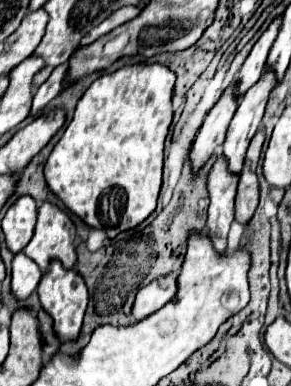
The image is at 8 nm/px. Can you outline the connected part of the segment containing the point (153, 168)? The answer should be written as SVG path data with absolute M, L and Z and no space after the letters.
M128 65L98 77L76 105L74 117L52 149L44 177L48 189L88 227L102 229L108 239L136 229L154 209L162 185L162 149L172 123L172 89L176 75L166 65Z

